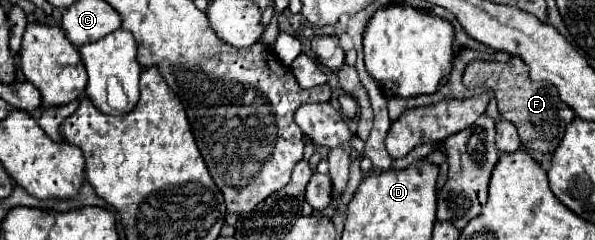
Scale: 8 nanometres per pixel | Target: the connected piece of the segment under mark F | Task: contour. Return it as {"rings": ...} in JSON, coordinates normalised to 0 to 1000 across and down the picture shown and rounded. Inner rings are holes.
{"rings":[[[855,238],[849,263],[839,254],[795,254],[778,296],[778,346],[785,363],[825,363],[832,379],[832,413],[839,438],[839,471],[845,496],[859,504],[876,571],[876,596],[896,629],[929,638],[946,579],[950,521],[966,488],[963,454],[943,421],[933,354],[919,354],[913,338],[892,338],[889,279],[876,238]]]}

